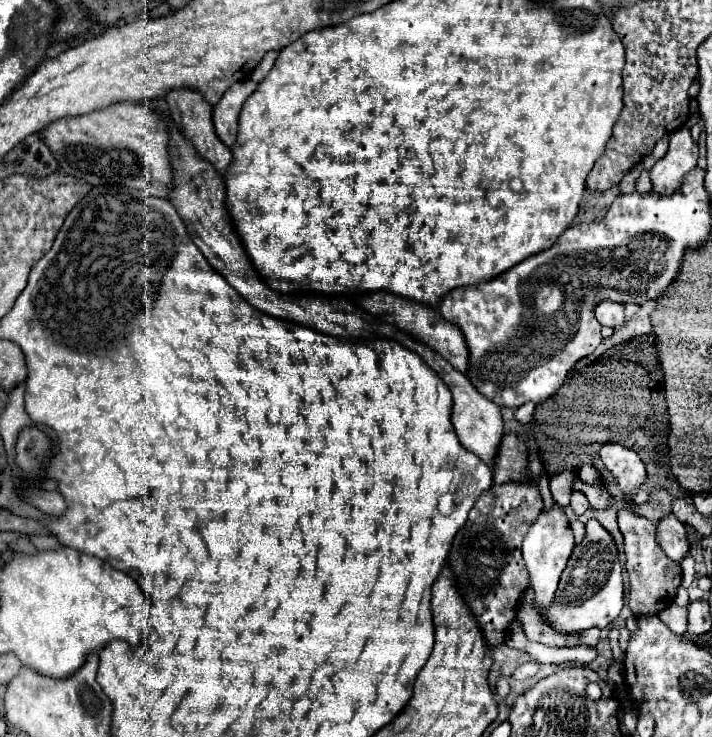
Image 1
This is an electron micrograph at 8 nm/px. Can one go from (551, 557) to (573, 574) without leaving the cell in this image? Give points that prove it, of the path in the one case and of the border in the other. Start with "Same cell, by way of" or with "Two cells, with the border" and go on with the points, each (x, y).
Two cells, with the border (552, 629), (552, 624), (546, 615), (546, 611), (551, 607), (555, 599), (558, 581), (561, 579), (563, 570), (567, 567), (567, 562), (577, 542)

